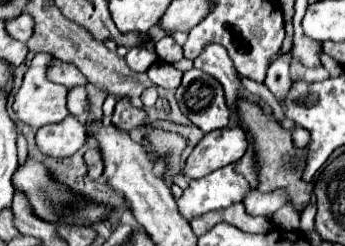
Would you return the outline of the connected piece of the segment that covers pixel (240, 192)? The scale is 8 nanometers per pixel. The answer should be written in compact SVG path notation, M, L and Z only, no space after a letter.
M230 164L214 174L188 182L188 188L176 200L186 220L210 210L230 208L232 204L244 200L250 186L246 186L246 180L234 170L234 166L236 164Z

